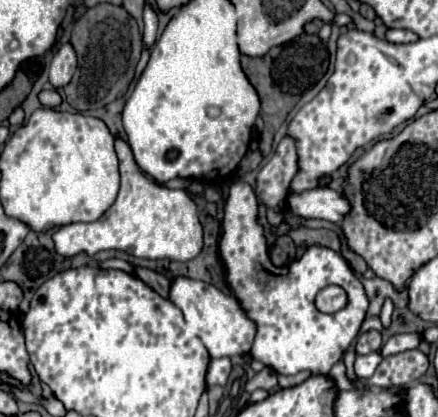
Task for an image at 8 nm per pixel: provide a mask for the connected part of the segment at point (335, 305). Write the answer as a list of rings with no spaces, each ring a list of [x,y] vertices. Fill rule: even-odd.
[[[326,286],[324,290],[318,292],[316,296],[316,308],[320,312],[338,312],[348,304],[348,296],[346,290],[340,286]]]

